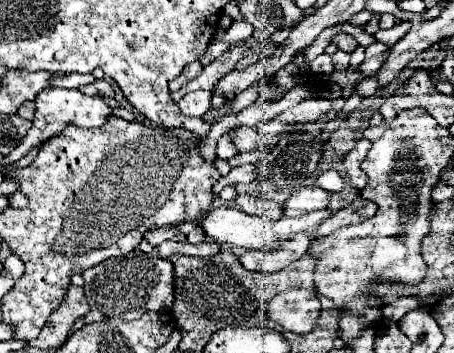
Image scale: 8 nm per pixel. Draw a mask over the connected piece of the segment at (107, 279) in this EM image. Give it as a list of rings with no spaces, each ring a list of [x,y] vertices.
[[[132,250],[126,256],[110,258],[88,268],[84,274],[84,292],[90,304],[90,314],[70,332],[76,332],[86,322],[108,322],[108,320],[138,320],[146,312],[170,312],[174,304],[174,266],[170,260],[162,260],[142,250]]]

